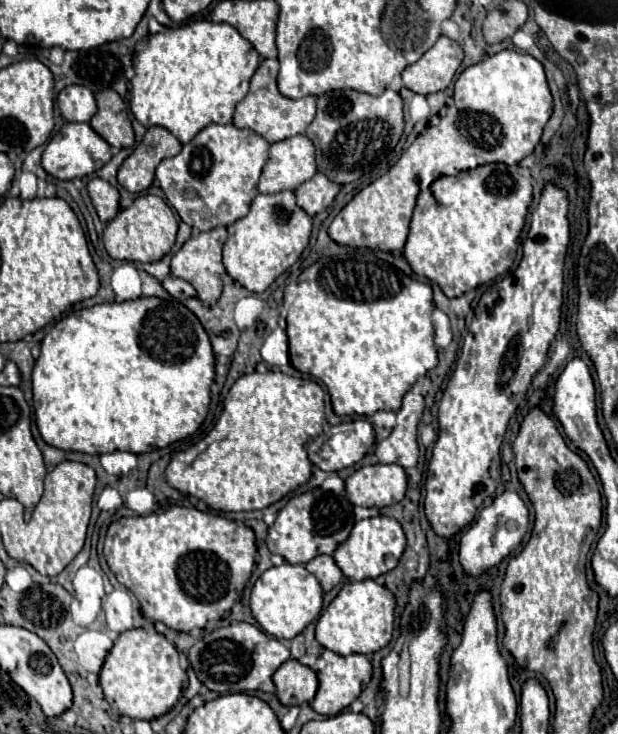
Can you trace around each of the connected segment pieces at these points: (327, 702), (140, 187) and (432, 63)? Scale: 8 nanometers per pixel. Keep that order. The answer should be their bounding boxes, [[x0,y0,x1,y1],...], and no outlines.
[[312,651,372,715],[118,127,182,193],[402,35,462,95]]

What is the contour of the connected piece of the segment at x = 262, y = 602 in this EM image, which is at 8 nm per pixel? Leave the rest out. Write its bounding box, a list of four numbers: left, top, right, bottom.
[250,563,322,639]

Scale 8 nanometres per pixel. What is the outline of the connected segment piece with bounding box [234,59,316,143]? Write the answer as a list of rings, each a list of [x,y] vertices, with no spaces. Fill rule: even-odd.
[[[262,59],[258,71],[250,81],[248,95],[236,105],[236,113],[234,113],[236,127],[252,129],[258,135],[262,135],[268,143],[276,143],[304,133],[316,115],[316,97],[306,95],[304,99],[288,99],[280,95],[276,87],[276,75],[278,75],[278,59]]]

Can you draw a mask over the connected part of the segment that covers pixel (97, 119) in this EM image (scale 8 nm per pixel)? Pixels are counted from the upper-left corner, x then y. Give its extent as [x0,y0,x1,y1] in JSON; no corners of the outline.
[90,89,134,149]

